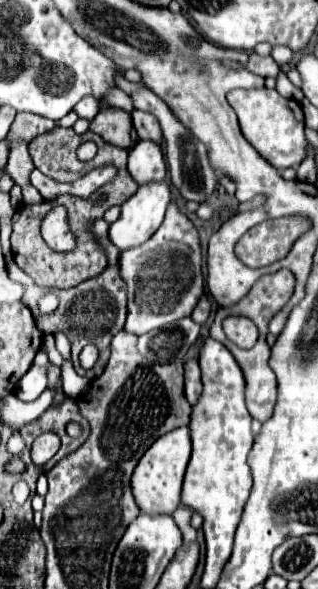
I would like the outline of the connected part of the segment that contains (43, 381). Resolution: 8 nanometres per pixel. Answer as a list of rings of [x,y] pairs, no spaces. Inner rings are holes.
[[[49,364],[31,366],[31,370],[19,382],[17,396],[21,400],[35,400],[35,398],[39,398],[39,394],[47,388],[47,370],[49,370]]]

